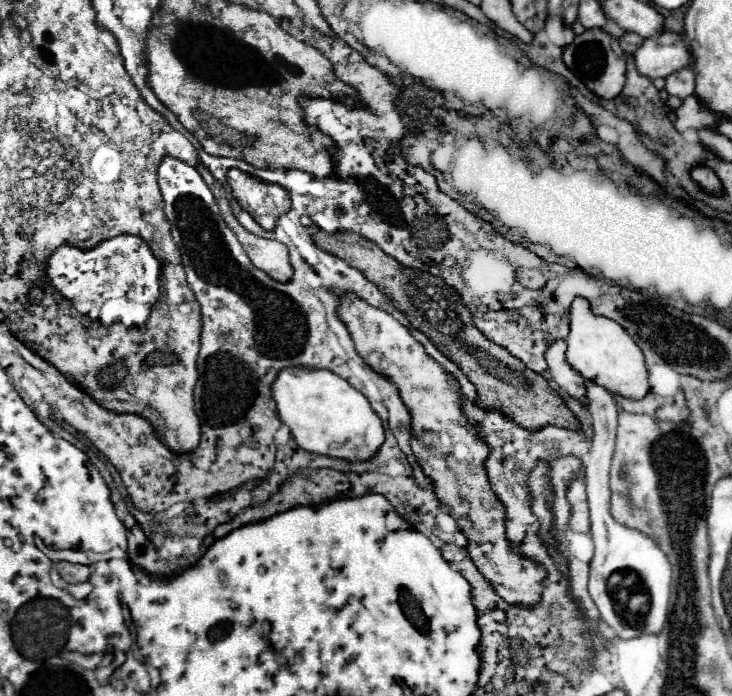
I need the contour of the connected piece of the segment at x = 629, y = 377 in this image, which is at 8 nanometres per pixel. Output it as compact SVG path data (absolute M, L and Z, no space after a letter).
M576 298L570 308L570 336L568 344L568 364L572 370L580 372L586 380L596 380L602 388L608 388L612 394L642 400L648 392L648 374L644 364L644 354L636 346L636 342L628 336L628 332L614 320L594 316L590 312L590 304L584 298Z

